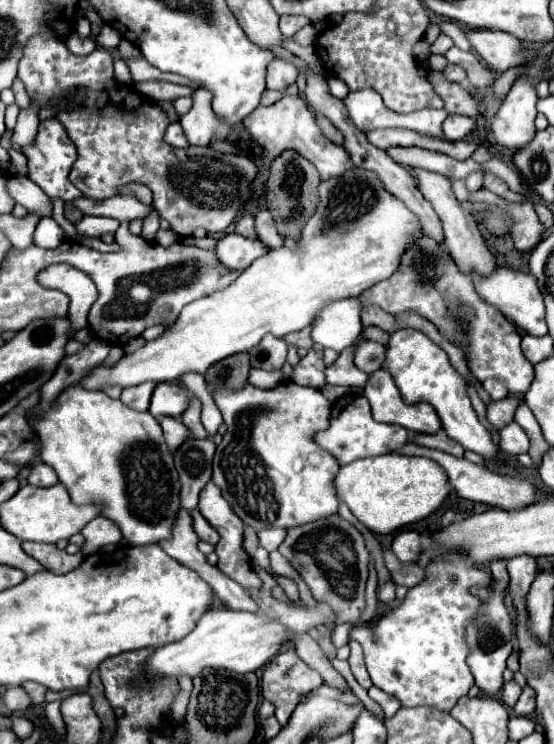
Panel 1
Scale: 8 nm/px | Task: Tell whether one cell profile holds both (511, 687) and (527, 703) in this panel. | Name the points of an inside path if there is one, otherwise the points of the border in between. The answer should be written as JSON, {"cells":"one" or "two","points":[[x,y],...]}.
{"cells":"two","points":[[511,711],[513,707],[516,705],[516,702],[518,702],[523,688]]}

